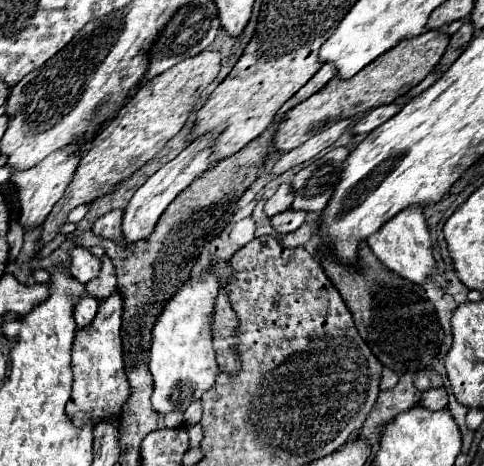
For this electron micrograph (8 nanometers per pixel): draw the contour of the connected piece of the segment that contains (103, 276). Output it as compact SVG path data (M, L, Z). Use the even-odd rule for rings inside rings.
M108 257L102 259L102 271L96 279L92 279L88 285L86 285L86 291L94 297L108 297L112 291L116 289L116 275L114 275L114 265Z

